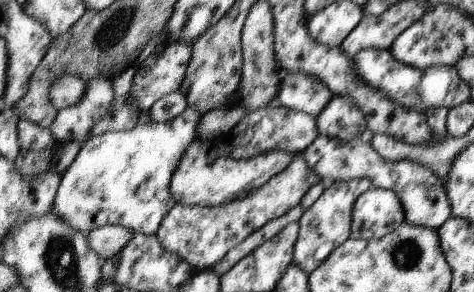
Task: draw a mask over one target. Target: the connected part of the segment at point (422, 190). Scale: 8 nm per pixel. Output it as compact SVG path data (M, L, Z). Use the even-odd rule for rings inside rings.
M320 135L302 155L312 170L316 170L316 174L320 174L320 178L323 179L321 183L325 188L328 188L335 180L369 178L374 187L397 191L403 201L408 224L439 230L453 215L451 201L447 197L443 182L440 182L438 175L431 167L410 162L410 160L396 162L383 160L375 147L370 142L363 142L360 137L352 142L344 142L339 138Z

